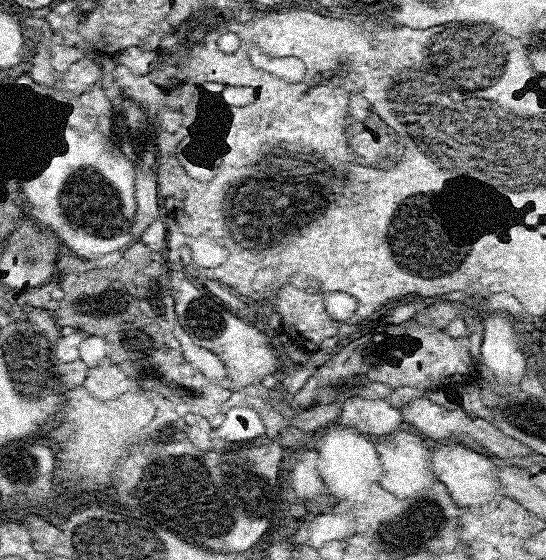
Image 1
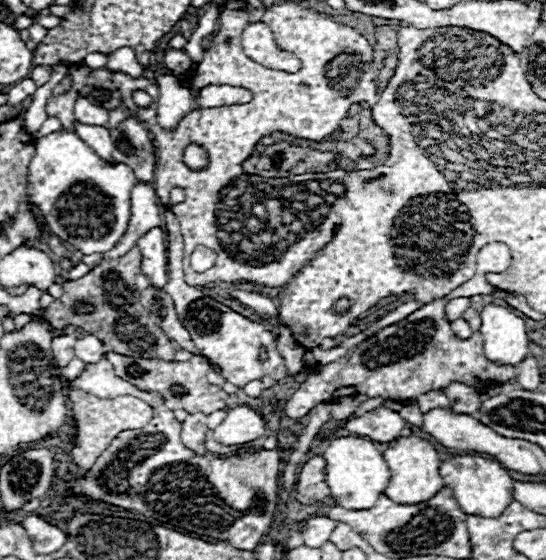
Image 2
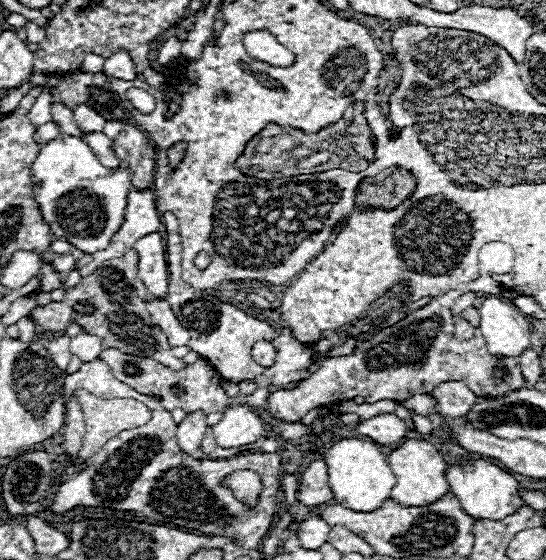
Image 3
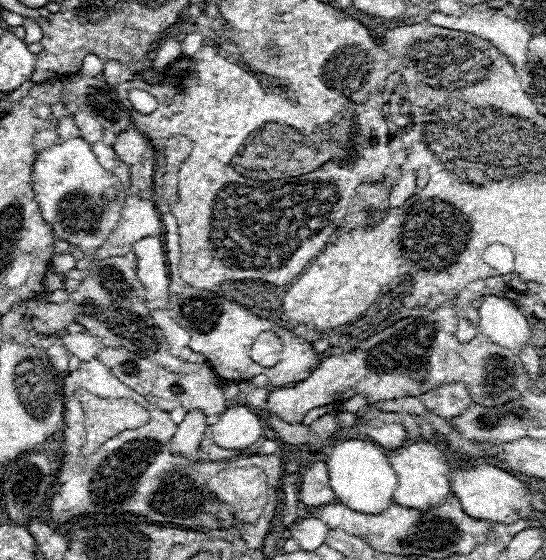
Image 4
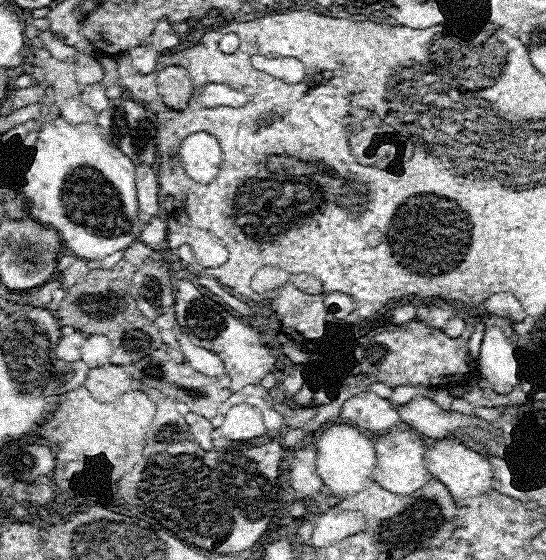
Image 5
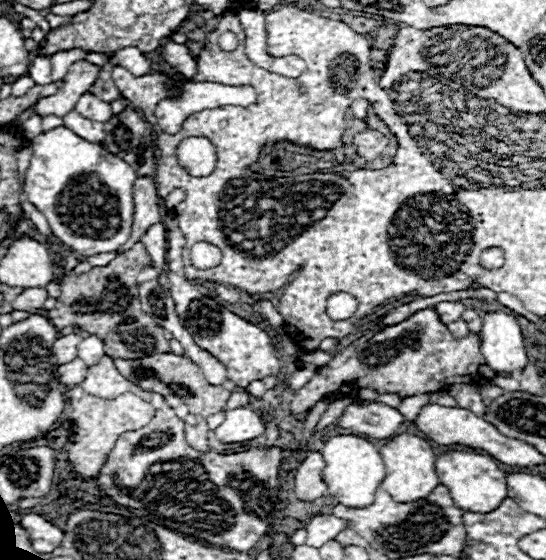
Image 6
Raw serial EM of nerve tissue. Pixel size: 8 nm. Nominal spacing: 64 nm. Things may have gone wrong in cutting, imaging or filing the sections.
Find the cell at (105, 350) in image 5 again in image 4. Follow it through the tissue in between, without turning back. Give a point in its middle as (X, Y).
(82, 344)

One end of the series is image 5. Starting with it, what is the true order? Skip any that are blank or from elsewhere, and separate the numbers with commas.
5, 1, 6, 2, 3, 4

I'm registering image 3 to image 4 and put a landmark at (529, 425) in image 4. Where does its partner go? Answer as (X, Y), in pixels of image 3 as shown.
(529, 425)

